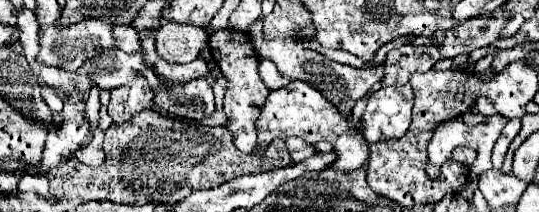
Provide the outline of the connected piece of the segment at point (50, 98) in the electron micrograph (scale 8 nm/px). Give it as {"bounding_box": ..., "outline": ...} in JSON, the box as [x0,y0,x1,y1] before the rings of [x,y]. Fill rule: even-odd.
{"bounding_box":[41,85,63,111],"outline":[[[41,85],[41,95],[43,95],[43,99],[45,99],[45,103],[49,105],[51,111],[59,111],[59,109],[63,109],[63,101],[61,101],[61,97],[53,91],[53,87]]]}

